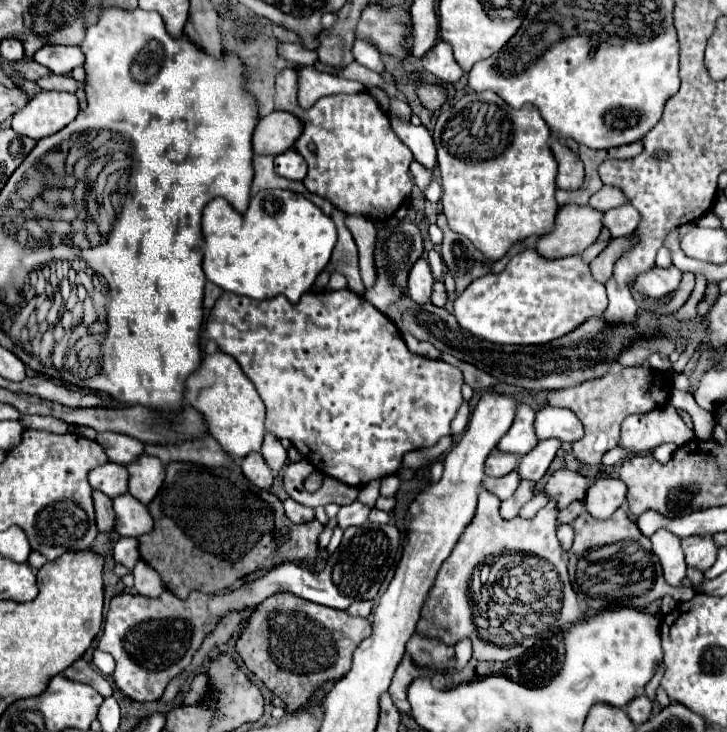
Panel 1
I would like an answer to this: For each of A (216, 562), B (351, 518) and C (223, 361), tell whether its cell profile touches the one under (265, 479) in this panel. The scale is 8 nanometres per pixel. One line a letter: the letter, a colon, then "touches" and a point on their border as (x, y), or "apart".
A: touches (251, 480)
B: apart
C: touches (247, 454)

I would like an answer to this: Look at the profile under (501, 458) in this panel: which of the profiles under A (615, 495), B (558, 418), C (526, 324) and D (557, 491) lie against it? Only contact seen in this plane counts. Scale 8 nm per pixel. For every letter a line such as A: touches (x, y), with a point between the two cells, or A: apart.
A: apart
B: apart
C: apart
D: apart

